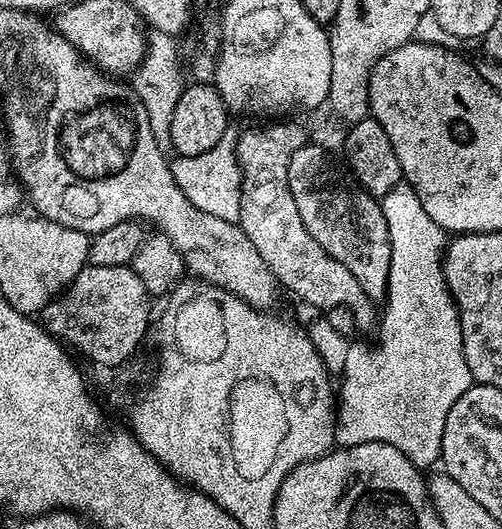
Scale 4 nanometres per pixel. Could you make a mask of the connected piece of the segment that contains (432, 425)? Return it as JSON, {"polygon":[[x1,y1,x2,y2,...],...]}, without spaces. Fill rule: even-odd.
{"polygon":[[408,184,392,187,392,191,380,199,380,204,388,223,391,247,384,305,386,314,380,317,378,345,350,343,348,347,340,374,342,386,339,384,336,389,334,439,342,447,360,443,388,443,388,447,396,447,396,451,403,453,412,464,427,467,442,456,442,436,448,411,452,411,456,399,460,399,460,395,464,395,475,380,464,359,458,306,450,296,442,270,442,255,448,240,446,230,428,219,428,211,424,211,416,191]]}

